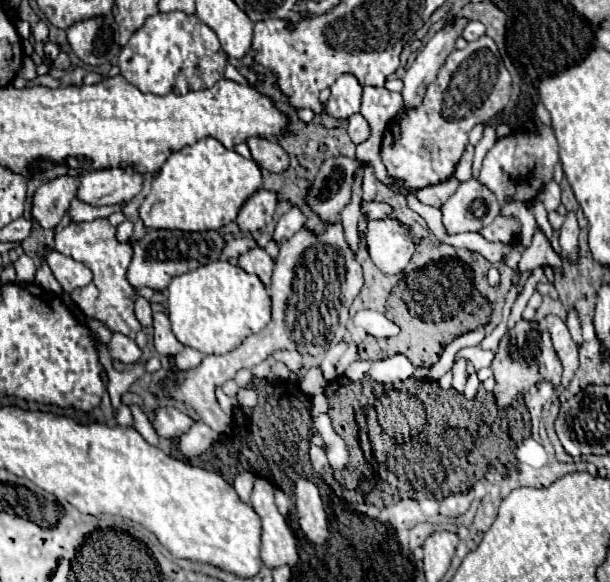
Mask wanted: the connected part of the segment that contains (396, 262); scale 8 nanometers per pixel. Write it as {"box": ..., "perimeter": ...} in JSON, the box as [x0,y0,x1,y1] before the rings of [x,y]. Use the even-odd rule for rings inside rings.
{"box":[366,218,414,276],"perimeter":[[[394,218],[370,220],[366,244],[376,268],[388,276],[402,272],[414,256],[410,228]]]}

